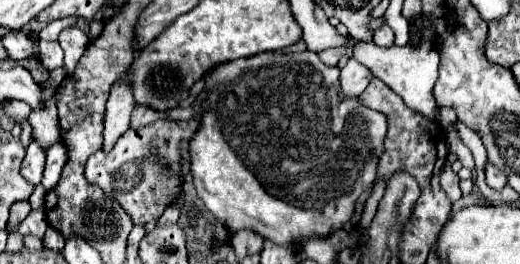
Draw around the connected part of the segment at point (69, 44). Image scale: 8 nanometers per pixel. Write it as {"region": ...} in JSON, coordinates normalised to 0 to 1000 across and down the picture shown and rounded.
{"region":[[[135,102],[135,110],[123,110],[115,125],[115,178],[123,186],[123,254],[127,254],[127,277],[138,284],[154,216],[162,208],[173,148],[165,125],[158,125],[150,102]]]}

